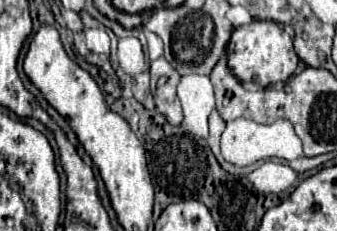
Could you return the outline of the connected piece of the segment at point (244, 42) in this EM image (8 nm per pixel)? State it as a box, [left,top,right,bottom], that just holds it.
[228,20,298,88]

